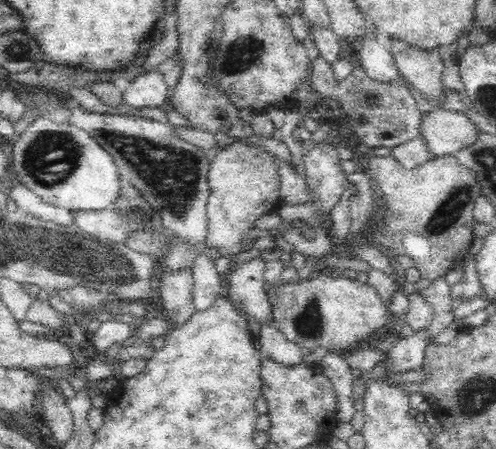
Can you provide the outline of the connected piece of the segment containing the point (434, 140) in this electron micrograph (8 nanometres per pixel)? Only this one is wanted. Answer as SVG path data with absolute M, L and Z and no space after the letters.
M432 108L421 119L421 136L435 157L455 155L458 150L478 142L480 130L463 112Z

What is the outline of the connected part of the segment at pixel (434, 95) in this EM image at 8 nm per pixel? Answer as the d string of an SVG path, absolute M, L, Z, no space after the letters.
M392 39L391 44L391 53L395 58L399 72L403 75L401 80L417 88L427 100L436 101L435 106L439 106L444 96L442 80L444 60L440 56L440 51L438 49L422 50L400 39Z

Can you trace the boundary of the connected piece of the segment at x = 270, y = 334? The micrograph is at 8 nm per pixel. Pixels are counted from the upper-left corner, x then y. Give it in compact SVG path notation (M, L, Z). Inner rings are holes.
M261 323L259 333L259 350L262 357L284 364L288 367L302 364L300 346L290 342L283 332L272 324Z

